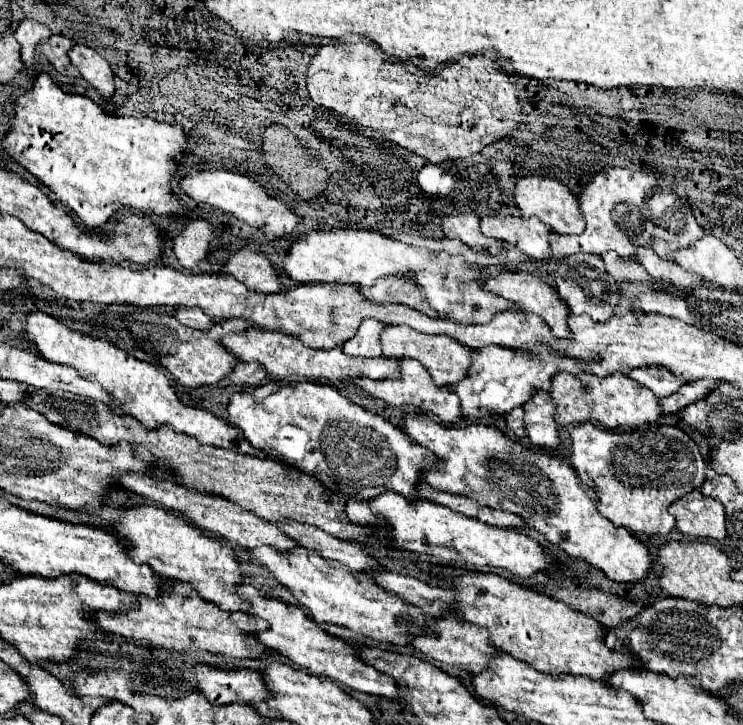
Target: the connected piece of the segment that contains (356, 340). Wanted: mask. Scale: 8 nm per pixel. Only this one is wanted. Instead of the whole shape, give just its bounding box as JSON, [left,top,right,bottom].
[342,319,386,357]

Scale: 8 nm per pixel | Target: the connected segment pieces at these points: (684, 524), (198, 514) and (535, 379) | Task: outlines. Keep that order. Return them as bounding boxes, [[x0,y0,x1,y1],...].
[[670,491,726,537],[122,473,300,553],[448,345,582,419]]

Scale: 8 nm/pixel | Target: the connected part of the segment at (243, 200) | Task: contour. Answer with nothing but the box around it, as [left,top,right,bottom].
[178,171,300,239]

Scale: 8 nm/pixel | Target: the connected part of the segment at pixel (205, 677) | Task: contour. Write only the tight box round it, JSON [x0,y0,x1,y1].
[196,665,266,705]

